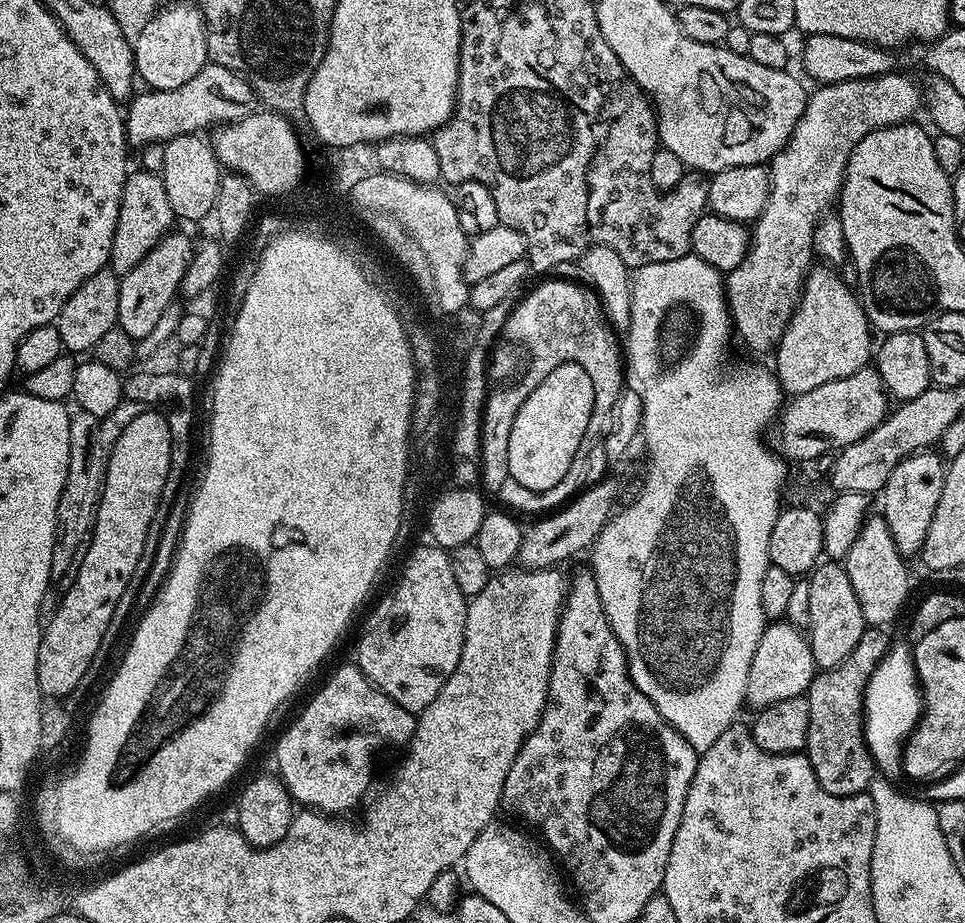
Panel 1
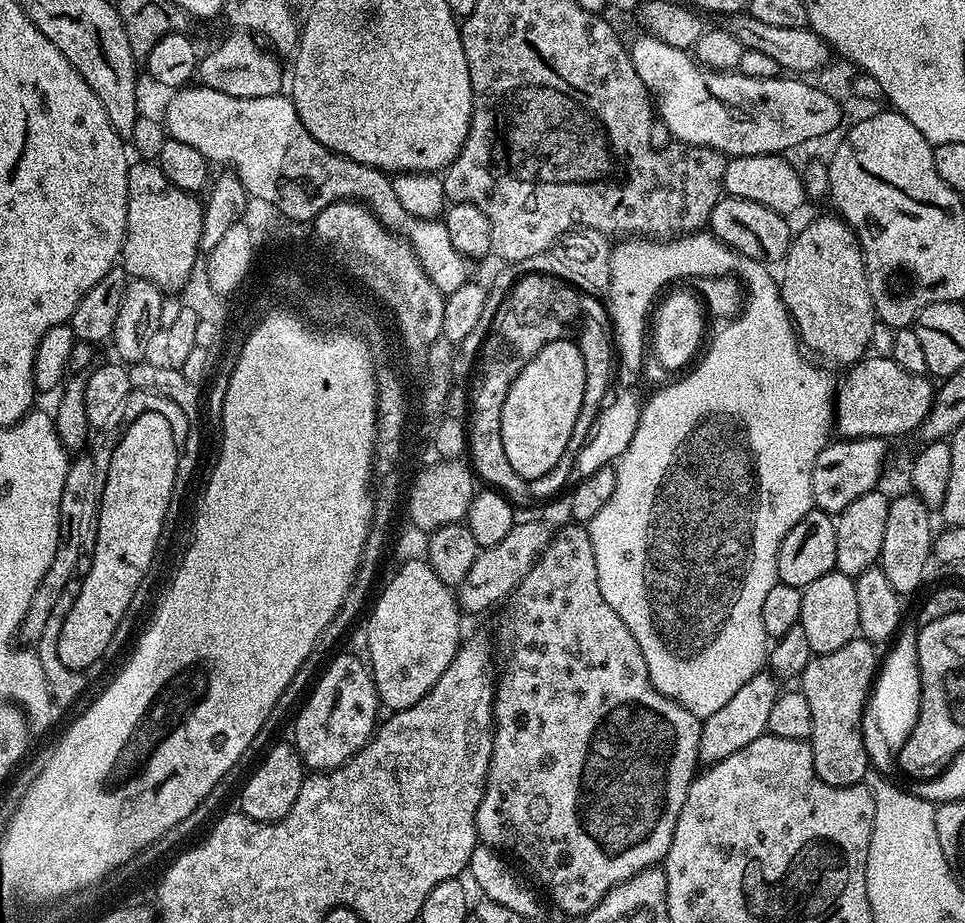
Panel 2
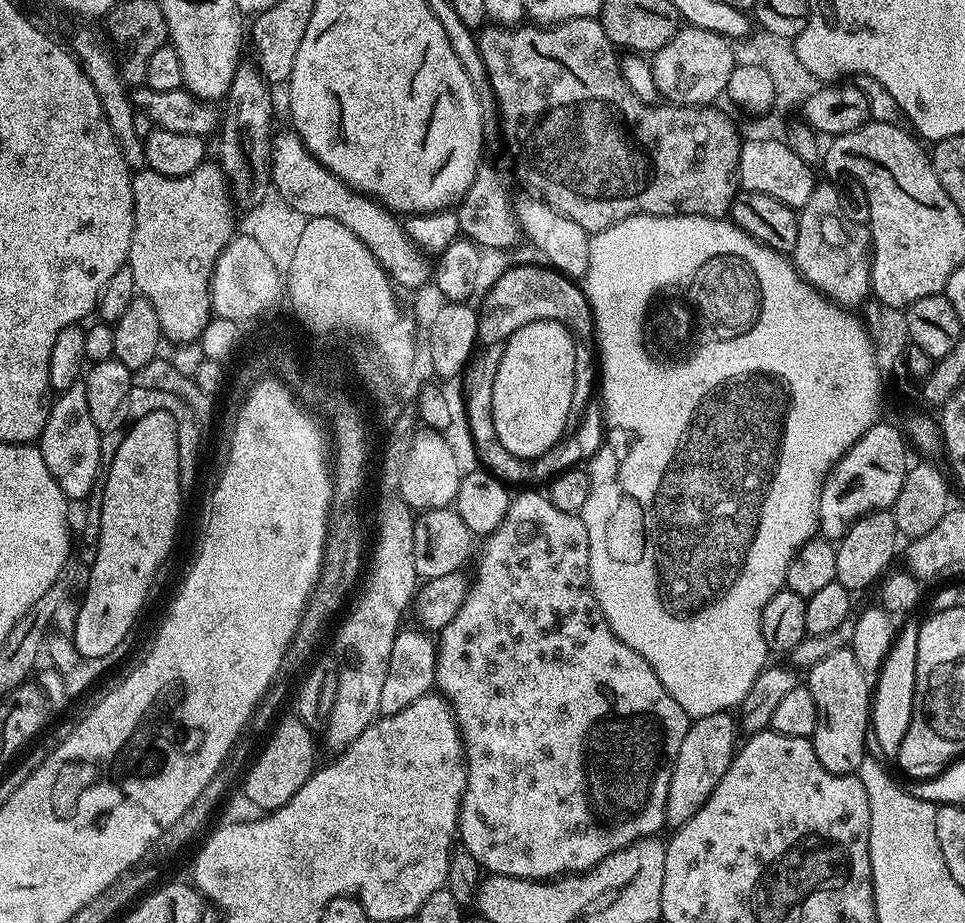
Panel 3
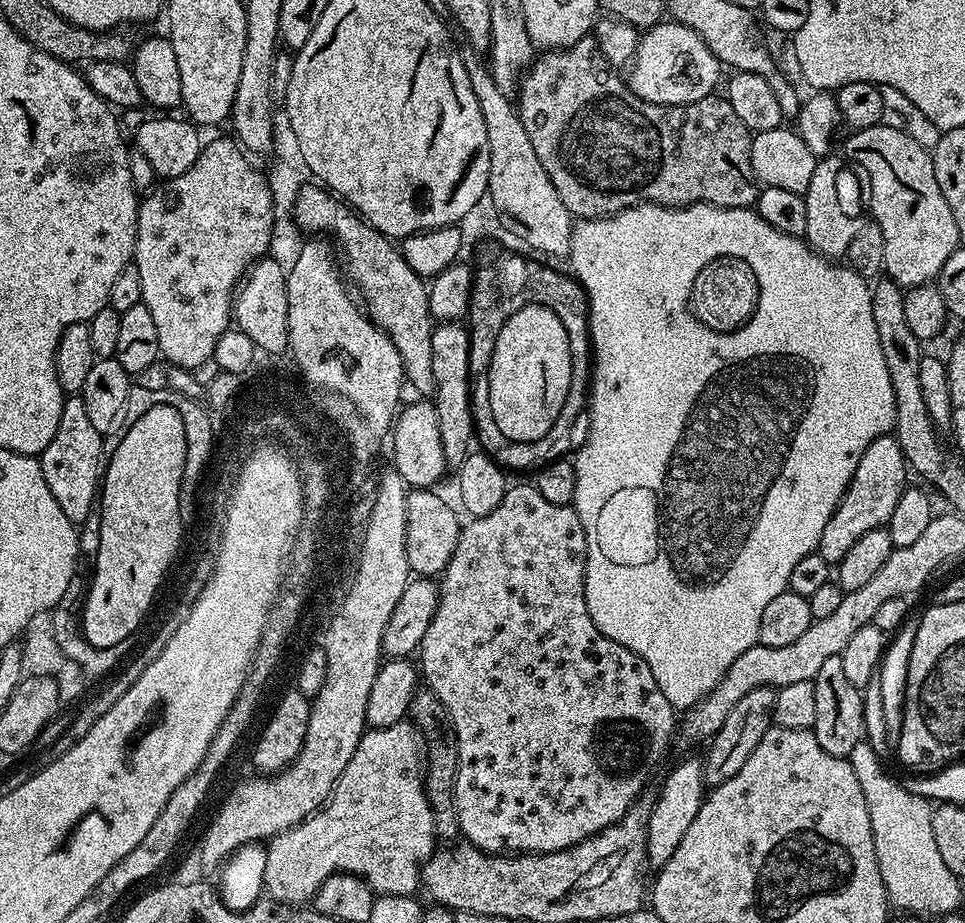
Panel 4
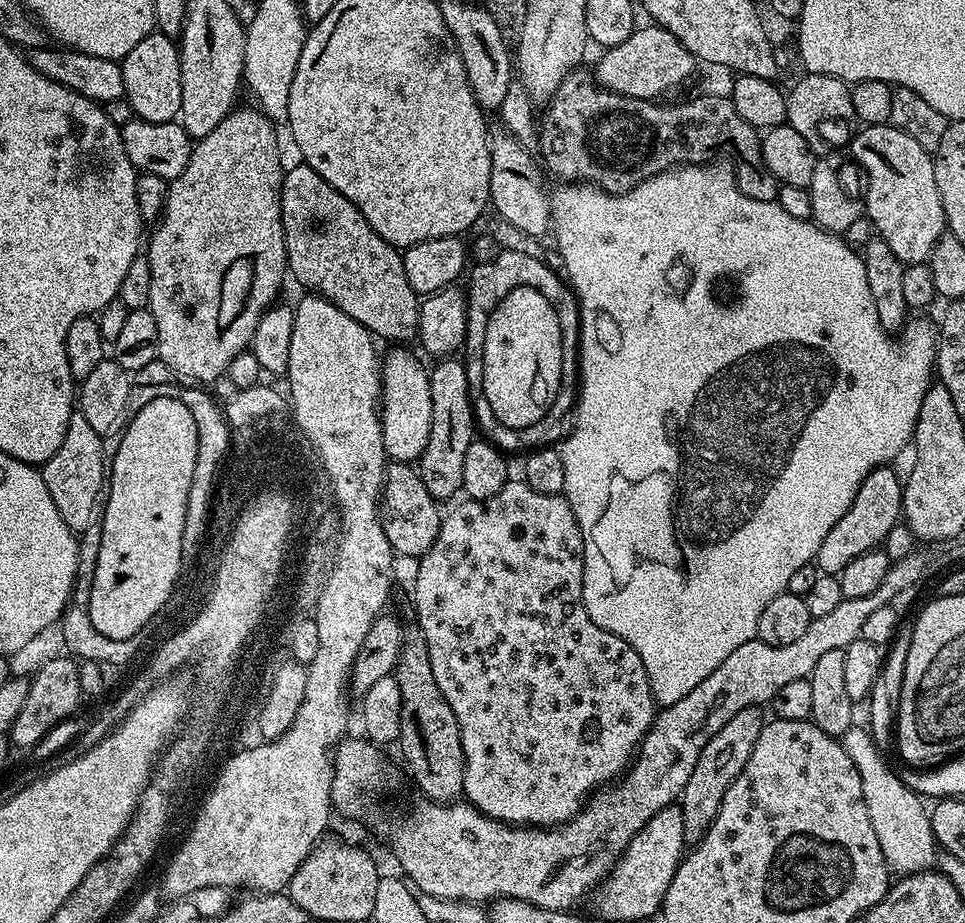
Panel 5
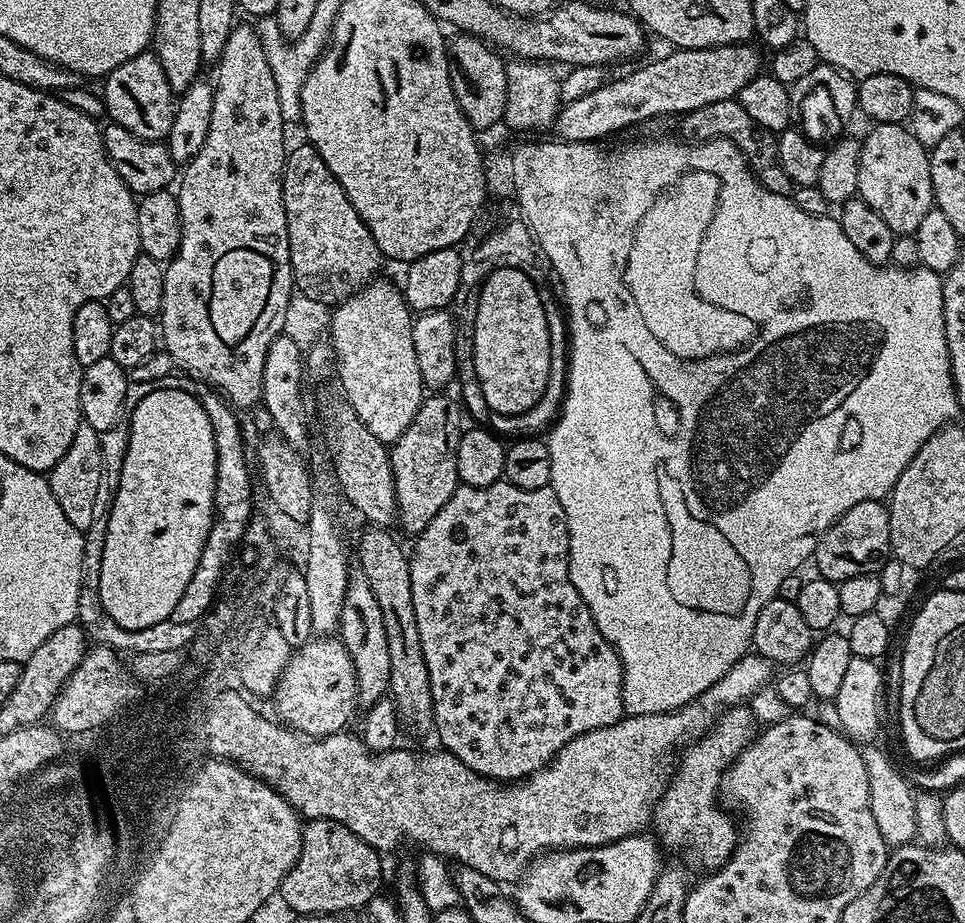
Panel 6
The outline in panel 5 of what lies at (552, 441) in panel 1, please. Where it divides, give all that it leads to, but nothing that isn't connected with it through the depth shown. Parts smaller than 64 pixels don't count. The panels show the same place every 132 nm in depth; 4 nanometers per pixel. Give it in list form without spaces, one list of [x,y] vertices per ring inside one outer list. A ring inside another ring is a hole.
[[[521,284],[496,302],[496,308],[488,316],[484,350],[484,381],[479,391],[484,394],[494,415],[507,427],[530,427],[538,422],[560,391],[562,378],[562,340],[564,329],[558,320],[554,307],[536,289]]]

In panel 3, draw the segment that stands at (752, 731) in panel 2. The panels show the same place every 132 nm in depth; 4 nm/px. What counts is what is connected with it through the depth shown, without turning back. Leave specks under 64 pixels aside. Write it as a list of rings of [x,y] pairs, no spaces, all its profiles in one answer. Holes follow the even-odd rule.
[[[731,711],[719,712],[718,714],[706,714],[697,716],[689,723],[686,730],[686,738],[682,738],[682,746],[678,749],[678,758],[674,762],[674,770],[670,778],[670,794],[668,795],[667,819],[669,821],[683,822],[692,817],[710,798],[710,794],[722,782],[722,774],[730,766],[730,762],[736,757],[738,751],[738,739],[736,740],[736,728],[738,732],[738,720]]]

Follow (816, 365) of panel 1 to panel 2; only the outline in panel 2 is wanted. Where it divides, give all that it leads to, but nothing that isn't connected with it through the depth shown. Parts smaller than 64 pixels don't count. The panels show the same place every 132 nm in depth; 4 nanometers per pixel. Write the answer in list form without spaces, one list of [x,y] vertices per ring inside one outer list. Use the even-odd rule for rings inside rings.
[[[831,215],[820,216],[817,220],[810,221],[801,232],[799,229],[793,235],[788,254],[782,261],[784,280],[782,276],[780,296],[788,308],[789,316],[792,317],[799,343],[809,353],[812,351],[811,355],[817,361],[828,366],[833,366],[832,364],[851,366],[865,359],[869,351],[868,343],[871,342],[876,328],[878,329],[878,317],[874,310],[874,302],[870,298],[870,286],[866,278],[864,253],[860,251],[860,241],[839,215]]]

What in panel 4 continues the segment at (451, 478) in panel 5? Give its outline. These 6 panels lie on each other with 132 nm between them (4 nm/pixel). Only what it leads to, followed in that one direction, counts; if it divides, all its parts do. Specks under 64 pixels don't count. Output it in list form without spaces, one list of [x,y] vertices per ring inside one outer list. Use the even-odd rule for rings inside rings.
[[[440,322],[432,329],[432,357],[434,358],[434,403],[438,414],[438,430],[442,434],[442,454],[449,469],[459,469],[468,457],[474,440],[472,418],[472,390],[470,387],[470,342],[468,329],[460,322]]]

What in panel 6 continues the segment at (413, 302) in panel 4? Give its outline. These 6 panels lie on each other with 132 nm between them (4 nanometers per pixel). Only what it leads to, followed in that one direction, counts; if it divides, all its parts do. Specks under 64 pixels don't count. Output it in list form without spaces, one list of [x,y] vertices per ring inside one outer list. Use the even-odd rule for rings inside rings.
[[[301,142],[296,149],[287,153],[284,161],[284,205],[286,206],[286,226],[290,242],[290,262],[292,263],[292,282],[297,293],[314,298],[329,306],[335,306],[348,300],[358,289],[377,279],[381,275],[382,257],[366,222],[354,210],[350,198],[330,174],[330,166],[322,160],[322,154],[307,142]]]

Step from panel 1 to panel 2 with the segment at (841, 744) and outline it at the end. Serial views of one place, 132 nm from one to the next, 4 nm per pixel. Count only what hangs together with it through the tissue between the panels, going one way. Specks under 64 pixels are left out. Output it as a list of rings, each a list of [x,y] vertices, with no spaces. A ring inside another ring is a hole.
[[[857,638],[830,654],[813,655],[798,678],[798,690],[806,694],[814,730],[810,737],[814,770],[822,782],[839,788],[864,784],[870,771],[864,745],[864,708],[878,671],[877,645]]]

